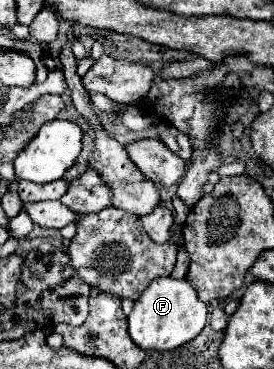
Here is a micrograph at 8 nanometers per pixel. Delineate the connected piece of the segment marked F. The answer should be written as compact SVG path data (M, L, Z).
M159 277L135 301L133 311L129 315L129 337L141 349L167 351L195 339L205 327L205 321L207 307L185 279L177 281L173 277Z

